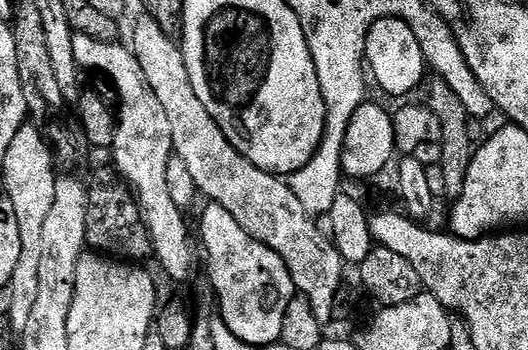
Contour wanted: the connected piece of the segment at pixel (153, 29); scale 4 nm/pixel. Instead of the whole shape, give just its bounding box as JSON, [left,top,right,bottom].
[133,21,345,325]

